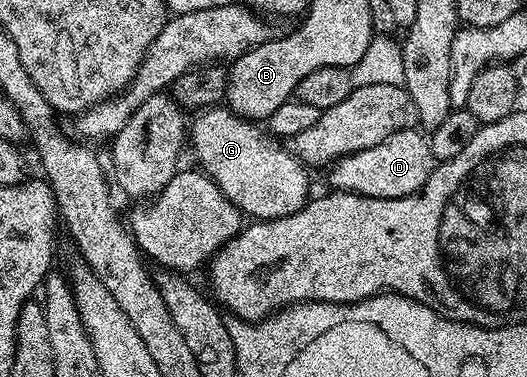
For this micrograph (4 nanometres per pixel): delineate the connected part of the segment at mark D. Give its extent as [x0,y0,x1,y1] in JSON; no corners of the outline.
[326,129,437,199]

